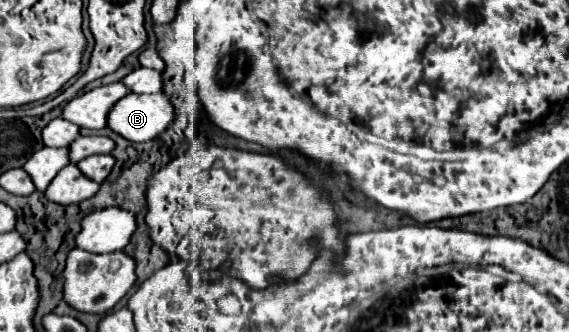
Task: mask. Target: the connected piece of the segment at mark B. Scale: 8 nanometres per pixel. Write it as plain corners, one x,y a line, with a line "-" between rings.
164,92
128,94
108,112
108,128
130,142
148,142
174,120
174,108

